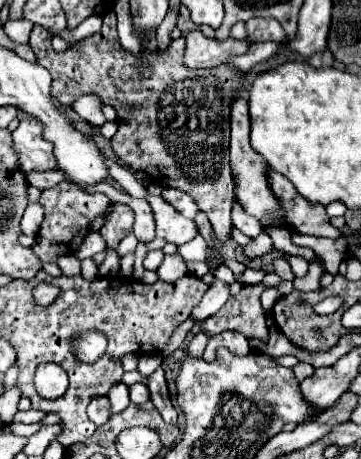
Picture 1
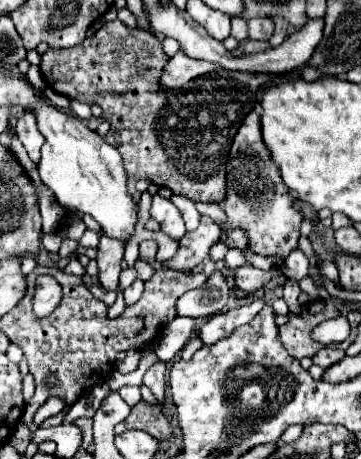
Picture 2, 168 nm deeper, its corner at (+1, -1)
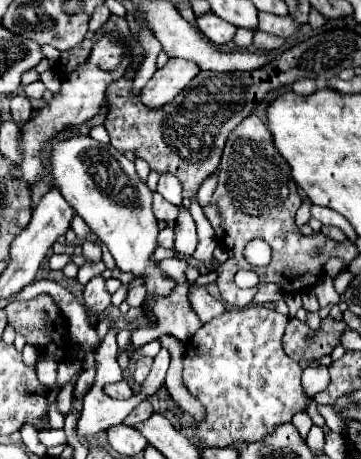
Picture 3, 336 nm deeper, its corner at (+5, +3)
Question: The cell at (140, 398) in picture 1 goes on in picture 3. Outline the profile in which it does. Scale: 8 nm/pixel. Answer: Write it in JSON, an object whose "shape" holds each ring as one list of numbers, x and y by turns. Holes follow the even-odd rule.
{"shape":[[120,380,116,384,106,384,104,386,104,392,110,396,110,398,130,398,132,396,132,388,128,386,126,380]]}

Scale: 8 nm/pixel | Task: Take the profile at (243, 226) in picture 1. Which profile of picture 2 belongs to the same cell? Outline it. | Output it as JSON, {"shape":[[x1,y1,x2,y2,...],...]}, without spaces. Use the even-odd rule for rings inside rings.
{"shape":[[242,228,224,230,220,236,220,242,224,242,228,248,246,248,248,246,248,234]]}

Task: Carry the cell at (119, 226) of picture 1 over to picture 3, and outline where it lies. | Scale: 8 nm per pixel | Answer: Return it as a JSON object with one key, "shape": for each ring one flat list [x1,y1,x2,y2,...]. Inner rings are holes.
{"shape":[[96,276,86,284,84,306,86,306,86,314,90,318,94,318,90,322,90,326,96,328,98,320,106,314,106,308,110,306,110,294,104,290,104,278,102,276]]}

